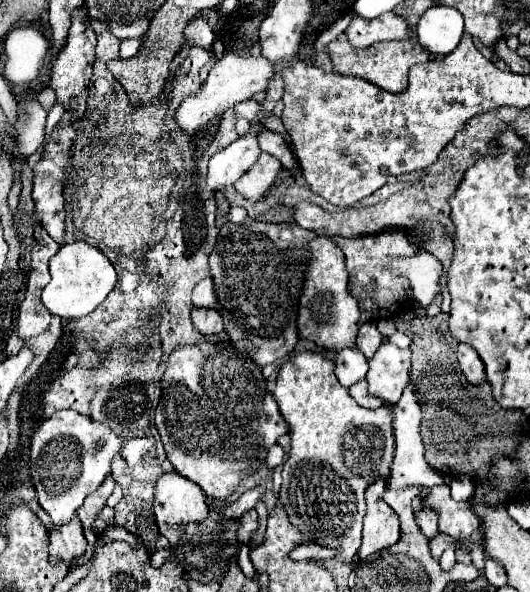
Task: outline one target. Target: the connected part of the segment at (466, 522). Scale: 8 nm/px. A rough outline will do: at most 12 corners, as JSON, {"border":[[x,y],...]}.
{"border":[[444,484],[424,502],[438,512],[440,532],[456,542],[482,524],[472,504],[452,500]]}

